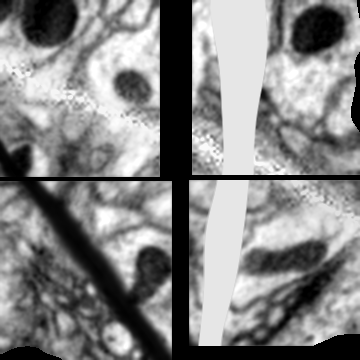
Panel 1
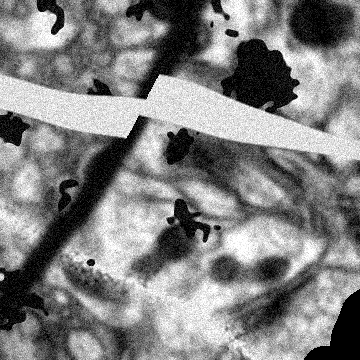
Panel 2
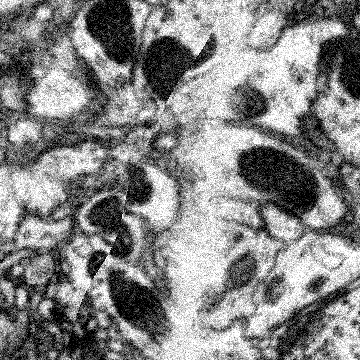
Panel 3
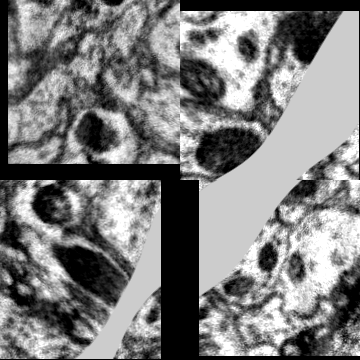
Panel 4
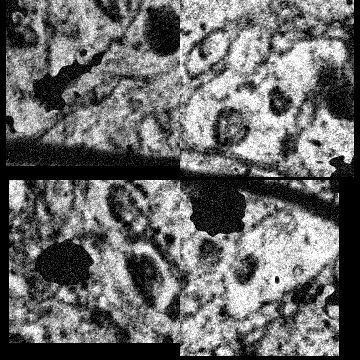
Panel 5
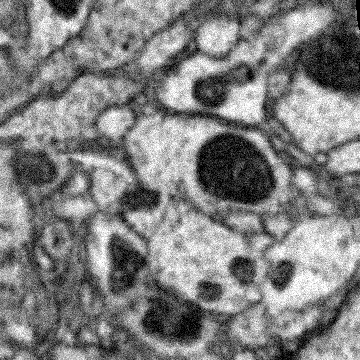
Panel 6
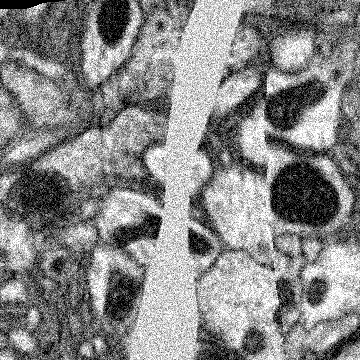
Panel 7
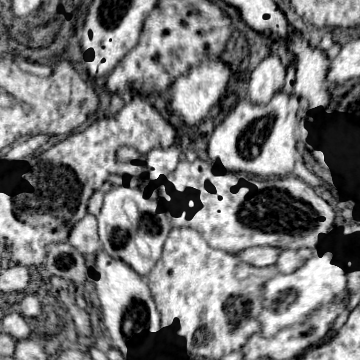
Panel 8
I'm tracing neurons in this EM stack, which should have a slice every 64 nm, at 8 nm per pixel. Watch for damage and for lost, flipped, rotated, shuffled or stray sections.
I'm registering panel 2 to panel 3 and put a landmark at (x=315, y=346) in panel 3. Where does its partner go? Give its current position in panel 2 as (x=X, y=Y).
(x=279, y=338)

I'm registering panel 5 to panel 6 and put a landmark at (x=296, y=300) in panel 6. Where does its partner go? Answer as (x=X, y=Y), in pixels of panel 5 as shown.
(x=259, y=292)

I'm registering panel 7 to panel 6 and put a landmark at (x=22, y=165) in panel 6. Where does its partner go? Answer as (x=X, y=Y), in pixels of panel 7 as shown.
(x=29, y=190)

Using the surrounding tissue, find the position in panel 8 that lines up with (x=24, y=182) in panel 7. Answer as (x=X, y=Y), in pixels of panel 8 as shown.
(x=36, y=175)

